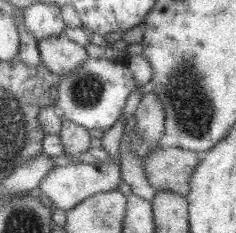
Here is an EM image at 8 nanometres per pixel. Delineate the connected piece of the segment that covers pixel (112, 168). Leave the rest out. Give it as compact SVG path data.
M122 116L119 117L114 123L115 124L113 124L111 128L105 131L105 134L101 138L101 147L105 150L105 152L107 152L109 160L96 160L92 164L74 161L50 166L49 172L38 184L38 187L42 192L43 199L47 202L53 202L56 208L66 211L73 208L76 204L79 204L82 200L89 198L93 194L117 189L117 186L119 186L122 181L120 175L119 146L121 142L121 133L125 126Z

